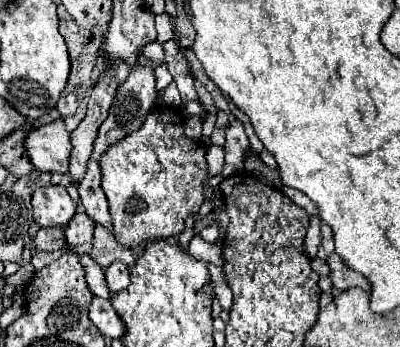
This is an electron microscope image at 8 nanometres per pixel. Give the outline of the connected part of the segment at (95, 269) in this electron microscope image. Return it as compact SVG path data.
M76 254L76 256L86 270L86 282L88 282L88 288L92 290L92 294L96 294L100 298L110 298L110 290L106 286L104 270L100 268L100 264L94 258L90 258L88 254Z

